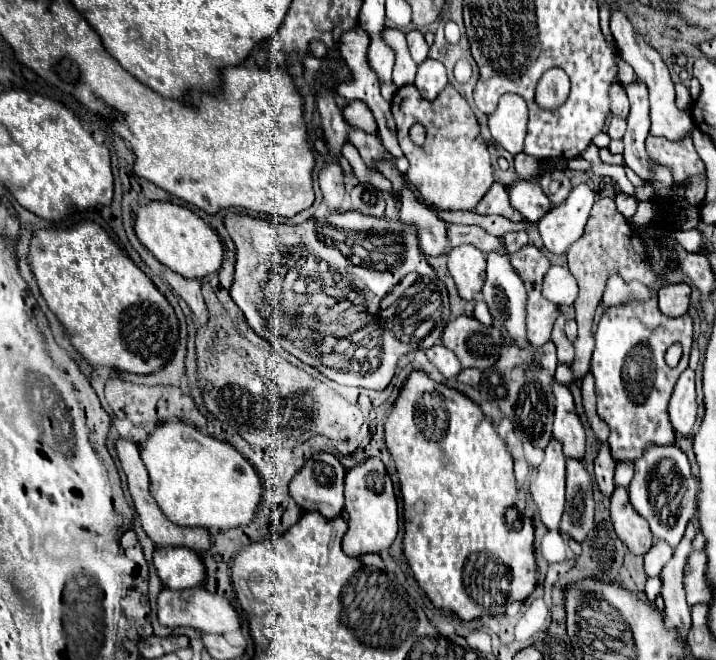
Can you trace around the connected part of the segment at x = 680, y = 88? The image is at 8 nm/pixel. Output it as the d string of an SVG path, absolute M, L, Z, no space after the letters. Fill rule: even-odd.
M678 83L678 85L676 85L676 105L678 105L680 109L688 109L690 103L692 103L692 95L690 95L688 87L682 85L682 83Z

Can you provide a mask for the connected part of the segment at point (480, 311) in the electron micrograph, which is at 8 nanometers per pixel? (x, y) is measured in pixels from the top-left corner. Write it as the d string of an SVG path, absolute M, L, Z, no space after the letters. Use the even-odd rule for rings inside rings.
M478 301L478 303L476 303L474 317L476 317L476 319L482 323L482 325L490 325L490 323L492 323L492 315L490 315L490 311L488 311L486 301Z

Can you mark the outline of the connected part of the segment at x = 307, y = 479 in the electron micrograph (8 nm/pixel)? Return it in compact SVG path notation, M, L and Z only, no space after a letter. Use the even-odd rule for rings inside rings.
M316 453L306 459L304 467L290 481L290 495L304 511L318 511L326 519L336 519L344 507L344 475L346 469L330 453Z

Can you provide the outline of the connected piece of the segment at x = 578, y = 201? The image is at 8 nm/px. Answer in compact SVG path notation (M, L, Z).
M578 185L572 189L566 203L550 209L546 217L538 221L542 243L550 253L564 255L578 239L594 205L594 197L596 191L592 191L588 185Z

